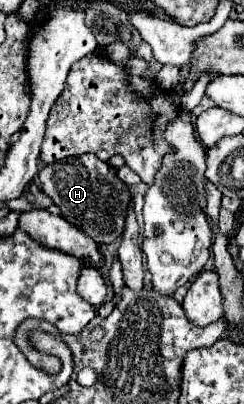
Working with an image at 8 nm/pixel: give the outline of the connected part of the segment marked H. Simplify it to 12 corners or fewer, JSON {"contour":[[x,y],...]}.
{"contour":[[93,153],[39,171],[65,221],[121,237],[129,189]]}

